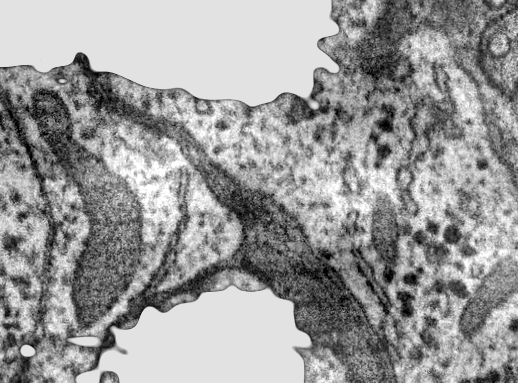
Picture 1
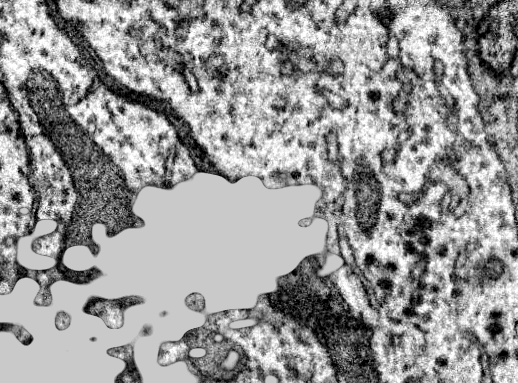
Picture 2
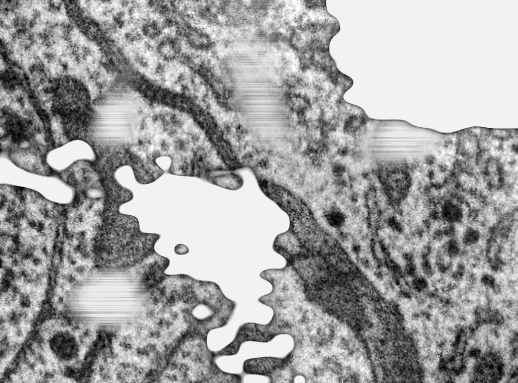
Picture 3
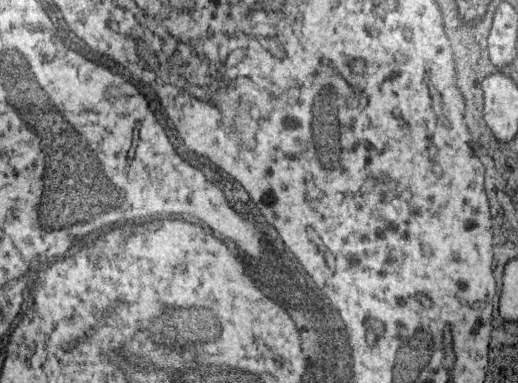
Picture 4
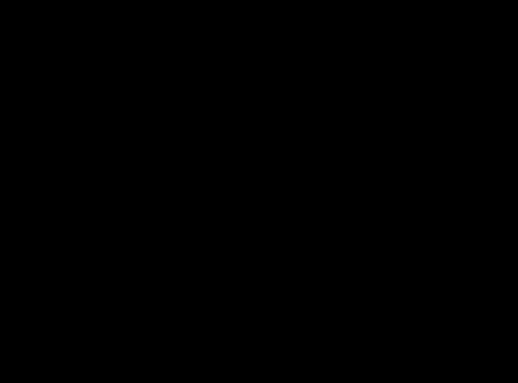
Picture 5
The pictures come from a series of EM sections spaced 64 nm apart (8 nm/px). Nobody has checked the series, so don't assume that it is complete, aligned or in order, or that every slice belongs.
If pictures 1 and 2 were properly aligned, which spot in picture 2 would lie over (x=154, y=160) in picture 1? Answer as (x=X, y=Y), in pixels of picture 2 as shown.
(x=142, y=135)

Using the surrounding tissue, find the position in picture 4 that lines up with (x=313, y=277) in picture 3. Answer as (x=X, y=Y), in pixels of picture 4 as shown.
(x=243, y=254)

